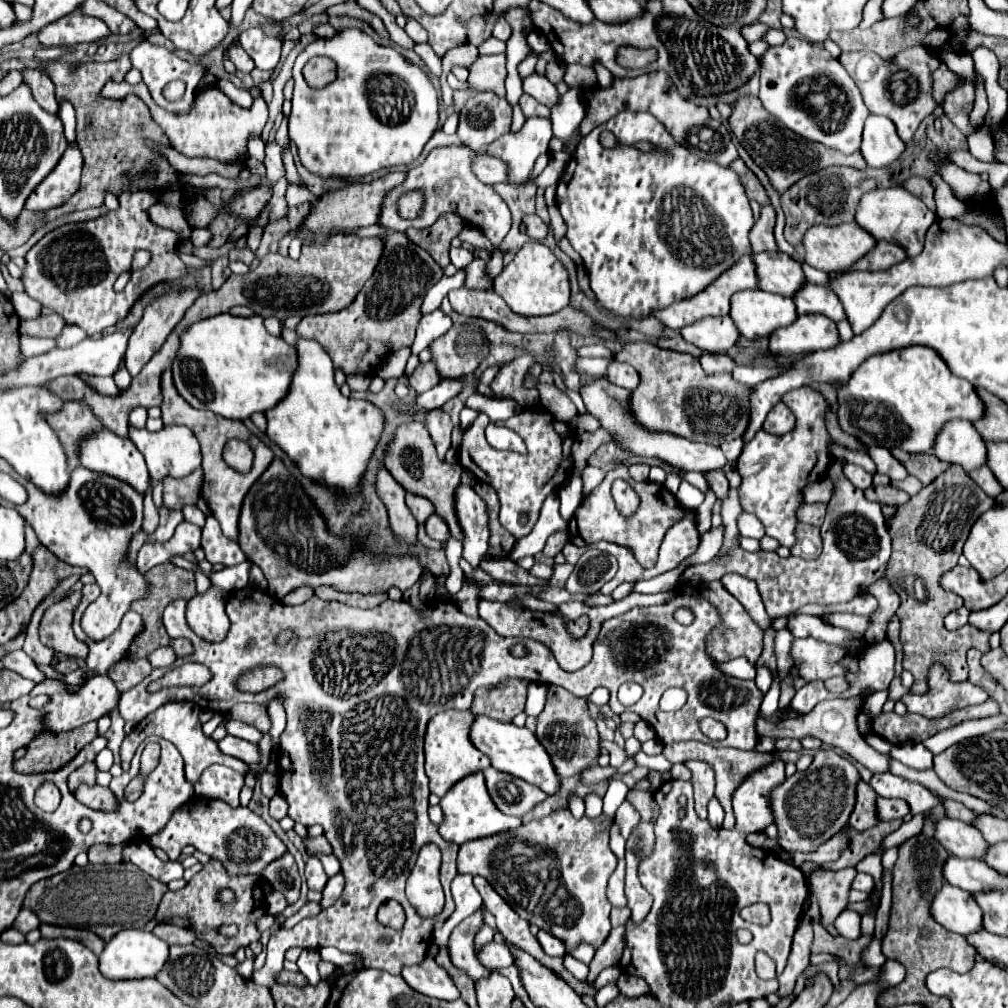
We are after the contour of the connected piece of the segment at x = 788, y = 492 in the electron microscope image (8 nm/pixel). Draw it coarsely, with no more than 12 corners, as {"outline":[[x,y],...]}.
{"outline":[[821,393],[783,397],[797,427],[755,435],[737,461],[739,503],[795,544],[801,487],[831,463]]}

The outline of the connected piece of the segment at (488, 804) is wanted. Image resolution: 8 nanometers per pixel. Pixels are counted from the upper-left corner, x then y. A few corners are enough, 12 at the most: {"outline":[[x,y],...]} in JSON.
{"outline":[[483,773],[441,799],[439,835],[463,845],[521,825],[491,801]]}

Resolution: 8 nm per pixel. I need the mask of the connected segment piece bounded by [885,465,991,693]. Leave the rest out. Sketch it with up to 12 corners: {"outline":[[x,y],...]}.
{"outline":[[951,465],[889,523],[885,577],[911,693],[943,665],[967,679],[965,653],[989,631],[947,631],[963,605],[941,587],[989,497]]}

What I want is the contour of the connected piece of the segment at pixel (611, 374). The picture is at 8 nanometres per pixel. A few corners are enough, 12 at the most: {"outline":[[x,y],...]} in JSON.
{"outline":[[613,361],[607,377],[611,383],[635,389],[639,373],[627,365]]}

